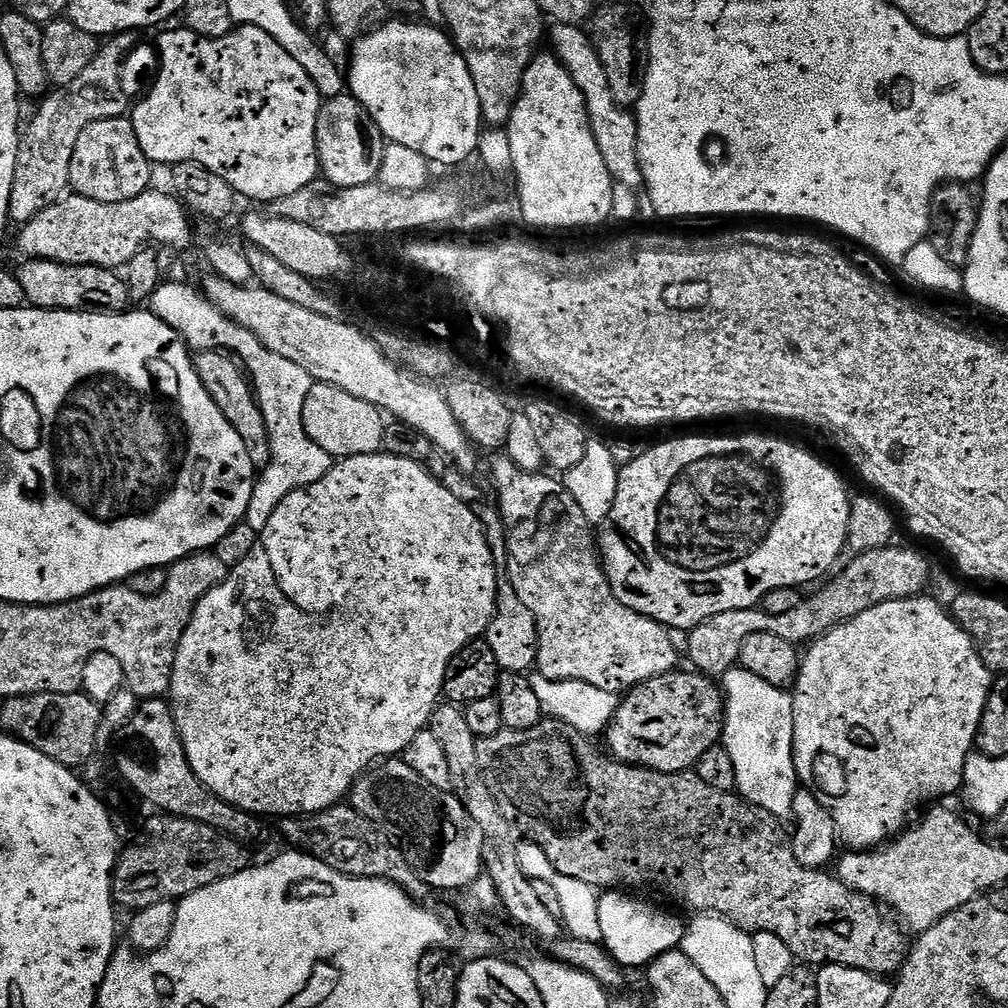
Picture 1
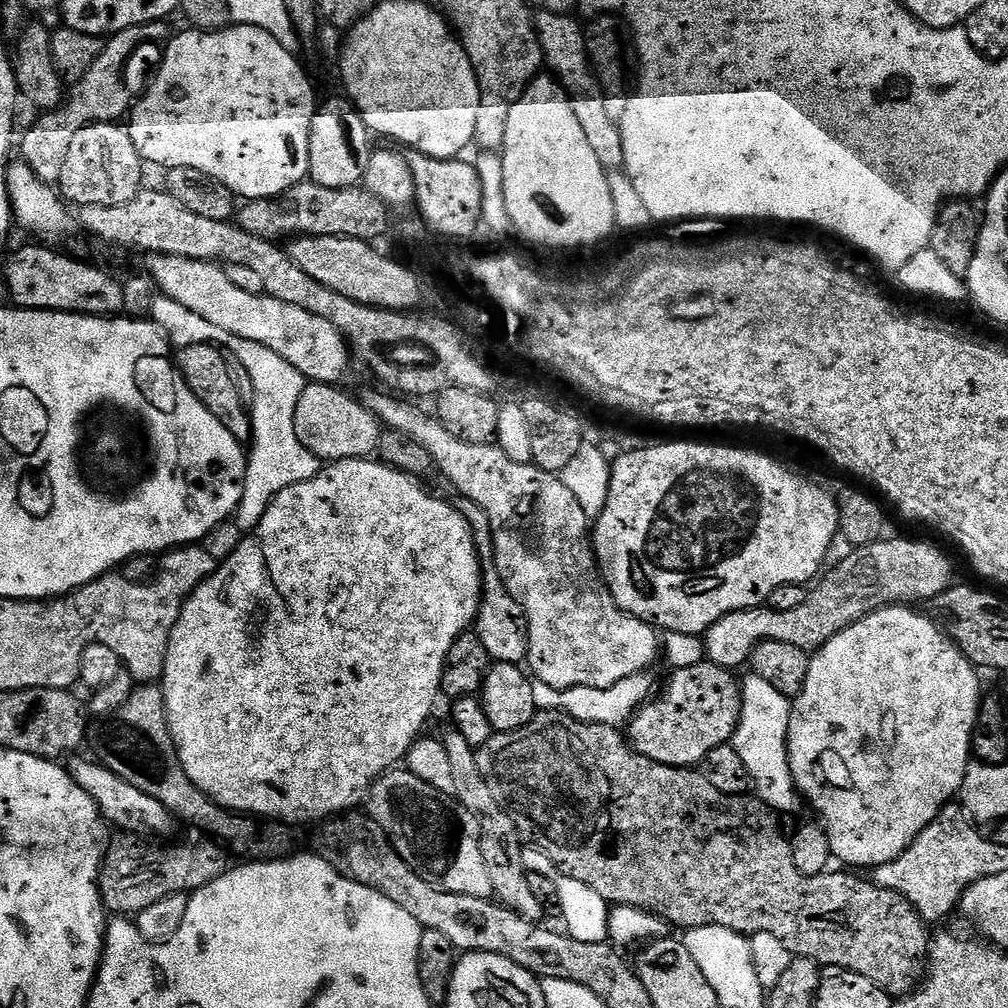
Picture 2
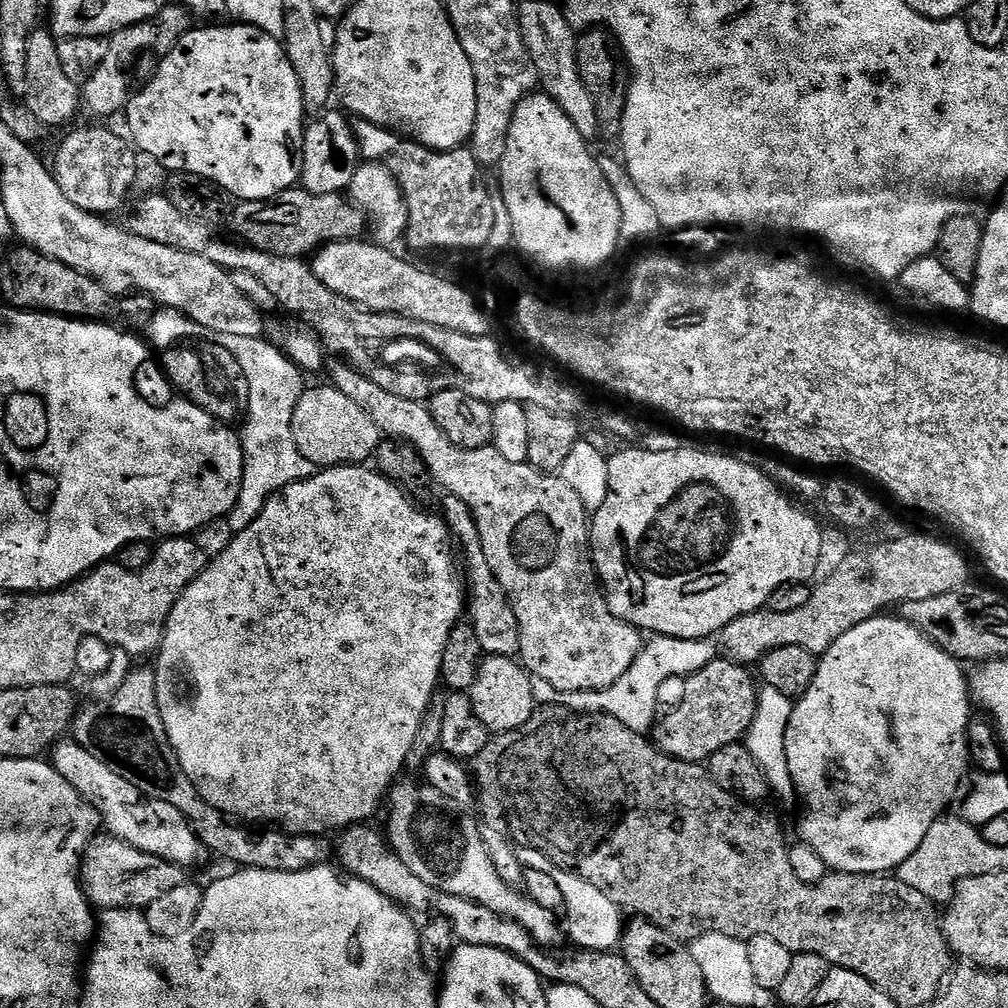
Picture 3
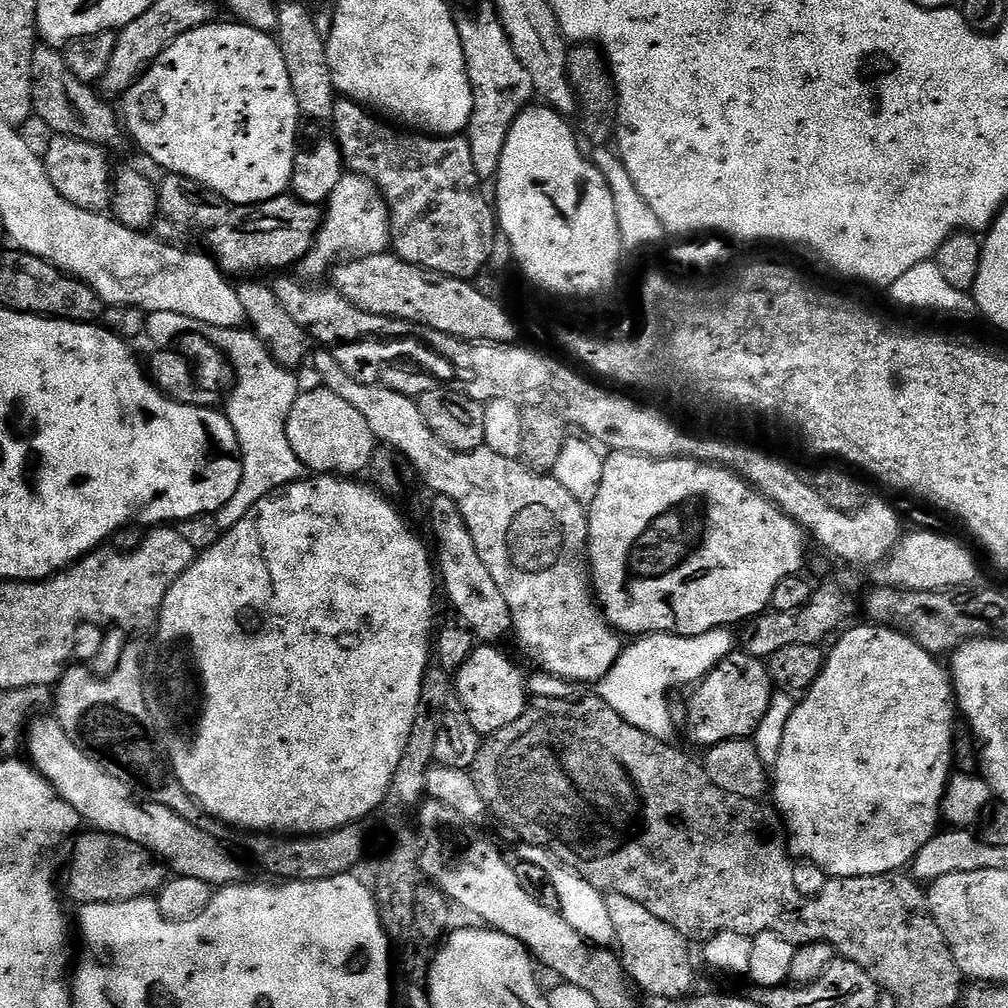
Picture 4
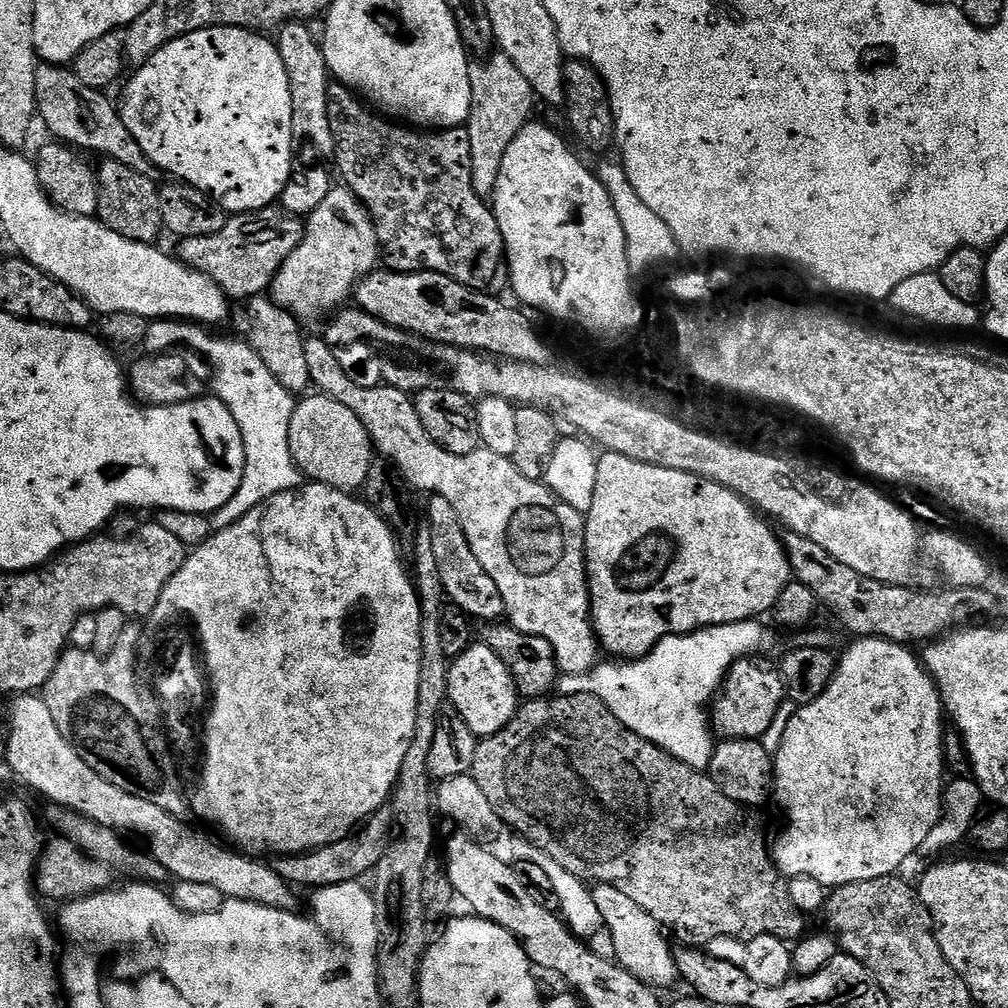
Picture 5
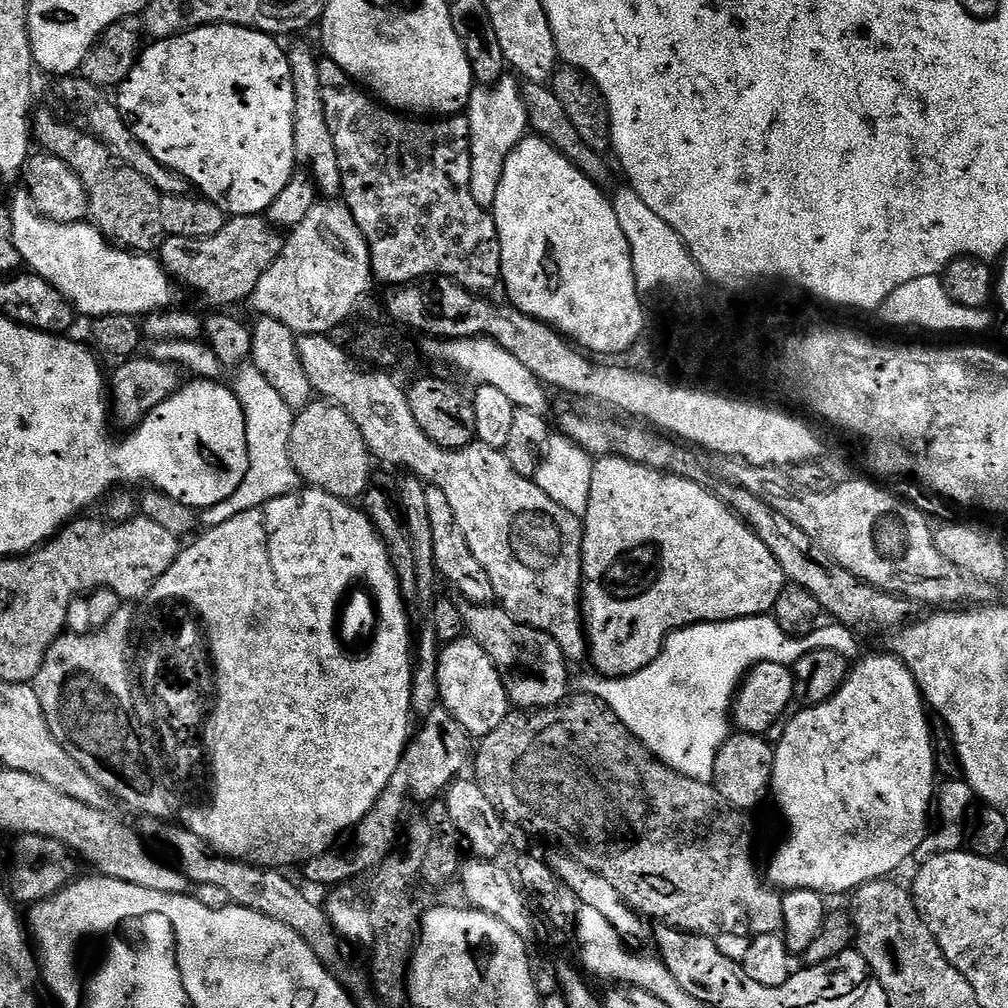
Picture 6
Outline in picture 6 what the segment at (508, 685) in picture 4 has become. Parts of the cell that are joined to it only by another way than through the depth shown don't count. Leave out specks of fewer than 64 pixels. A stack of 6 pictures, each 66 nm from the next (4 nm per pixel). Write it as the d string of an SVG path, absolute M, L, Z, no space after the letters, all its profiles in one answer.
M471 638L456 640L452 644L445 644L439 649L439 660L434 667L434 675L438 678L440 687L439 703L473 738L488 736L504 720L509 719L510 701L508 691L486 650L478 646Z

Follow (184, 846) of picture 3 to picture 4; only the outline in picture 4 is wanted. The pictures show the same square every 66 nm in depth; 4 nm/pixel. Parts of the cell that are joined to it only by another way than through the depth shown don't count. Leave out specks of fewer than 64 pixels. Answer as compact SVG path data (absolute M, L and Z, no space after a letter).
M51 715L29 723L26 752L27 748L27 759L32 767L56 787L63 800L78 810L85 825L97 832L107 832L109 836L121 836L123 840L145 848L171 871L173 868L177 877L198 878L211 886L239 884L245 879L243 866L220 845L217 837L205 829L204 833L200 824L186 822L186 818L162 806L162 802L154 802L148 794L136 793L136 788L122 782L122 778L111 776L72 741L70 734L66 734Z

